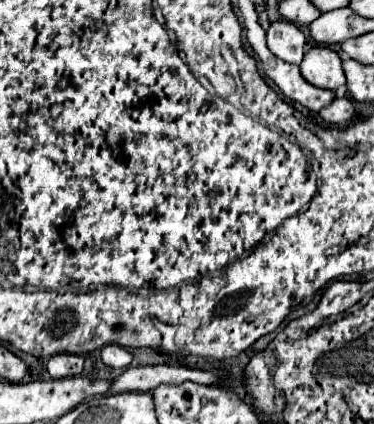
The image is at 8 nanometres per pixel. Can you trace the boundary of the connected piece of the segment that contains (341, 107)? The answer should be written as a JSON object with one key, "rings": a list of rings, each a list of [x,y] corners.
{"rings":[[[337,98],[331,106],[323,108],[319,114],[321,114],[321,118],[325,122],[347,124],[347,122],[351,122],[355,118],[355,108],[353,108],[353,104],[347,98]]]}

